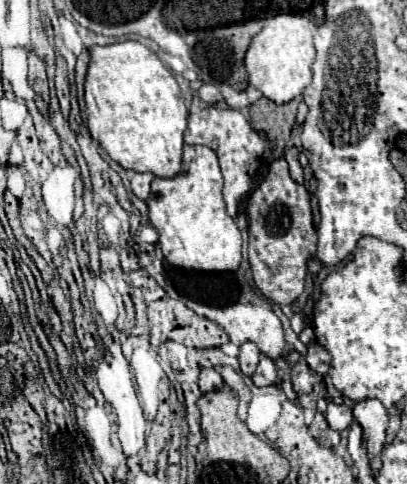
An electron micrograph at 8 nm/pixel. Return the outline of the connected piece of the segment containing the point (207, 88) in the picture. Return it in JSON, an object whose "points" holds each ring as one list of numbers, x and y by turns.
{"points":[[203,84,203,86,199,88,199,98,201,98,203,102,207,102,207,104,215,104,215,102,223,100,221,92,219,92,213,84]]}

